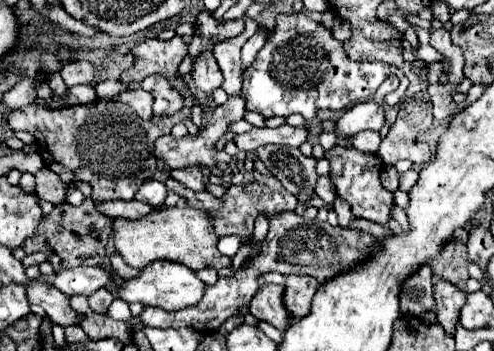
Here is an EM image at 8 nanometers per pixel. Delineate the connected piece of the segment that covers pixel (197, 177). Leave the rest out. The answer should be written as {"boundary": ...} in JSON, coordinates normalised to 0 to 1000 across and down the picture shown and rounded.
{"boundary":[[[407,476],[346,481],[346,504],[387,544],[415,544],[415,499],[411,499]]]}

